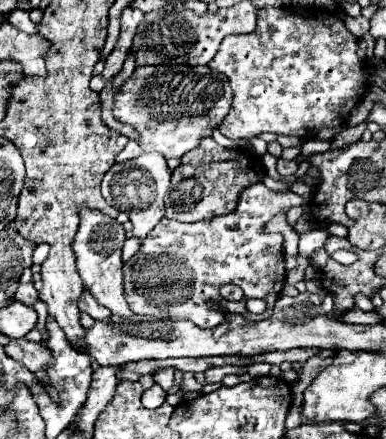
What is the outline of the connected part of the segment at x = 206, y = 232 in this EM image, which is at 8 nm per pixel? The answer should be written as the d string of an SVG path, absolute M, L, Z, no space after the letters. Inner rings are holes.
M259 182L247 186L239 194L237 208L231 214L193 224L161 218L137 254L123 266L129 308L135 314L149 314L155 318L191 320L201 328L215 328L225 318L221 312L207 312L207 300L215 300L229 314L243 314L245 318L257 320L269 318L285 284L285 258L283 234L263 234L263 226L275 214L285 214L291 206L303 204L307 204L307 200L299 194L275 192ZM225 284L239 286L245 298L239 302L221 298L219 290ZM249 298L263 298L267 310L259 316L249 314L245 310Z

